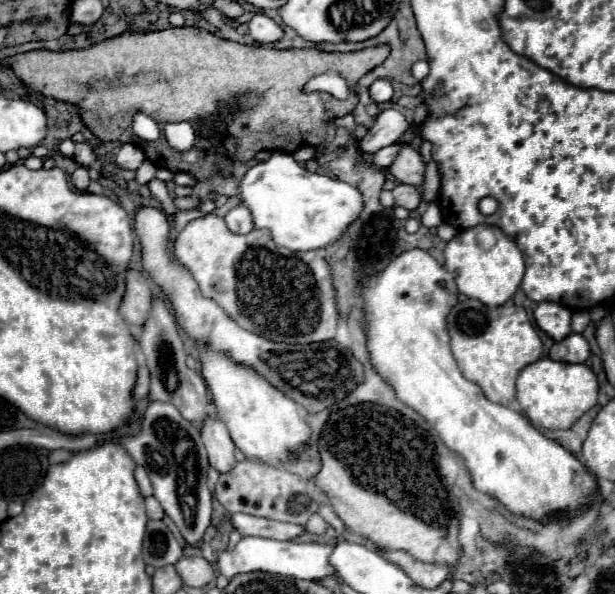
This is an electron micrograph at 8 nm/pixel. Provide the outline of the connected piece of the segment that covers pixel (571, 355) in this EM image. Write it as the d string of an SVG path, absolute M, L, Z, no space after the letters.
M571 333L563 341L555 343L549 351L549 357L553 361L565 361L565 363L585 363L589 357L589 343L583 335Z

